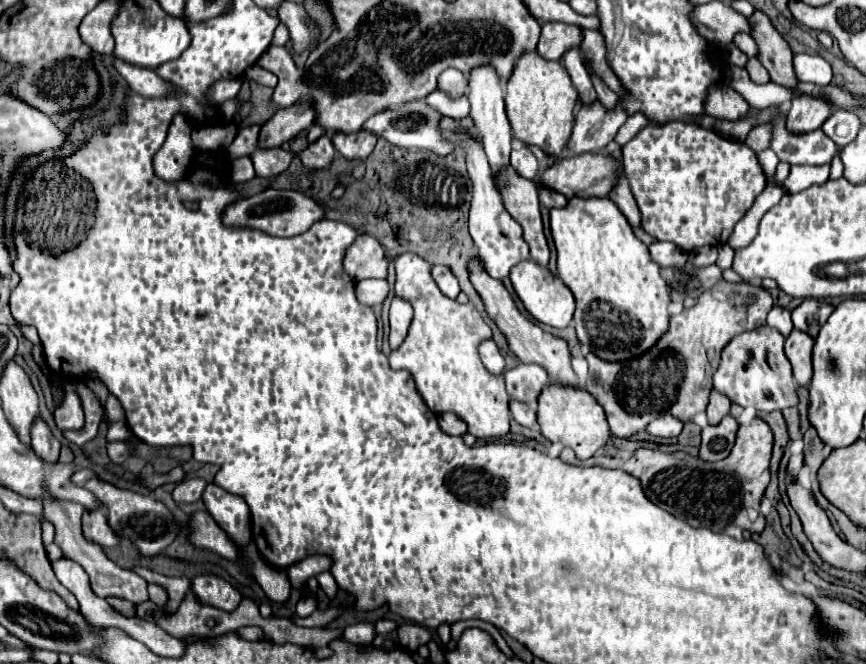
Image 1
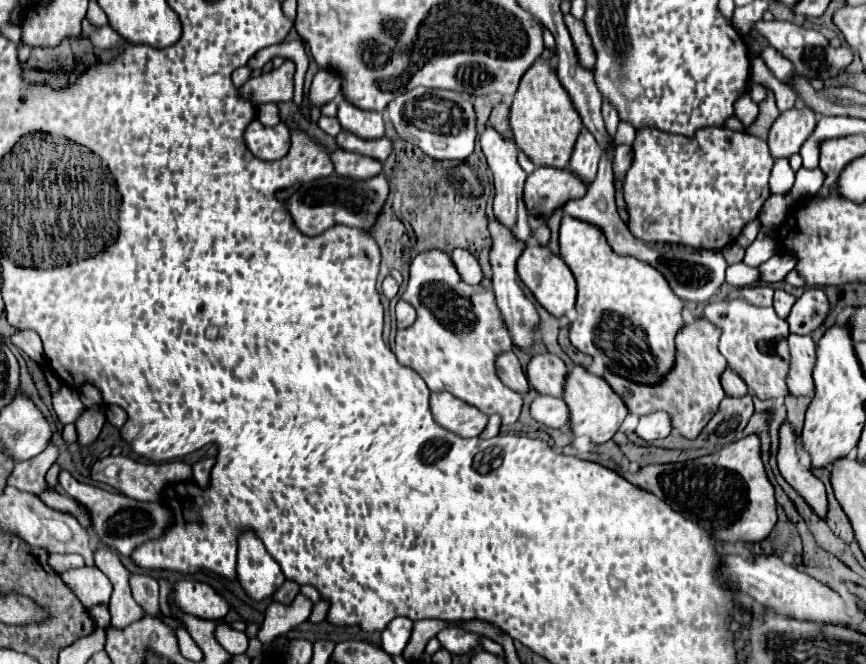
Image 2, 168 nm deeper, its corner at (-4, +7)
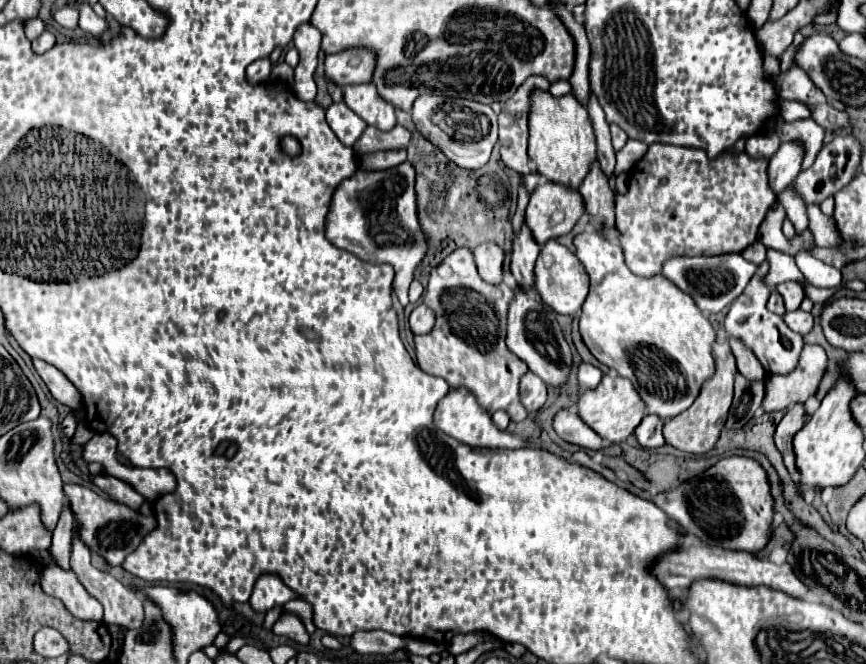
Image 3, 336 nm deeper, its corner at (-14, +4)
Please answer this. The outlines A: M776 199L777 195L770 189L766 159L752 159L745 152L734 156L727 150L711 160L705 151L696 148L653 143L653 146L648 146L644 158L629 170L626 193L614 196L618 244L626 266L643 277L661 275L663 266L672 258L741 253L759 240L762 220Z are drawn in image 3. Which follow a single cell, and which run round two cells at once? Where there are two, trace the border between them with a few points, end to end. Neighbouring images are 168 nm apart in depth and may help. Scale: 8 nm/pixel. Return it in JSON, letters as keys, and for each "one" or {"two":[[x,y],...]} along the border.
{"A":"one"}

